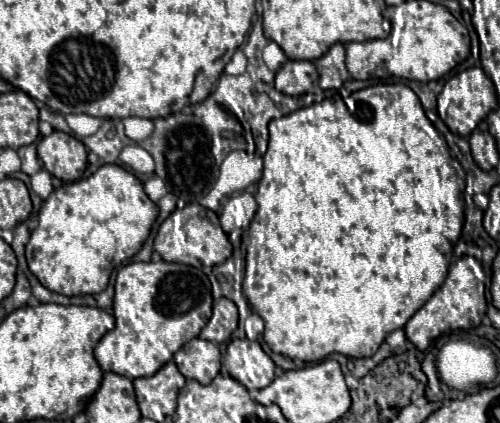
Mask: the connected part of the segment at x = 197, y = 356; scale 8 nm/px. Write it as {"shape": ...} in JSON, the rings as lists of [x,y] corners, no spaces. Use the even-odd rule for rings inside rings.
{"shape":[[[192,338],[174,354],[174,362],[186,378],[210,384],[220,372],[220,350],[214,342]]]}

